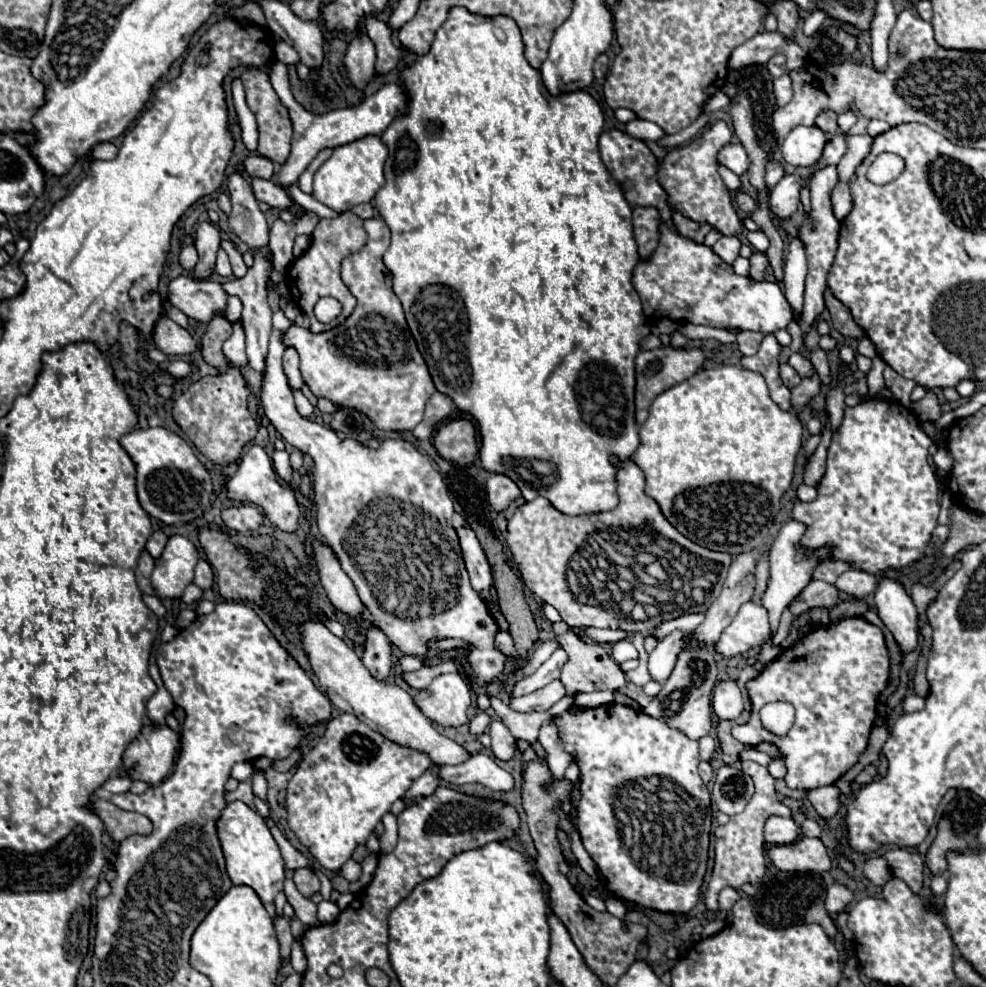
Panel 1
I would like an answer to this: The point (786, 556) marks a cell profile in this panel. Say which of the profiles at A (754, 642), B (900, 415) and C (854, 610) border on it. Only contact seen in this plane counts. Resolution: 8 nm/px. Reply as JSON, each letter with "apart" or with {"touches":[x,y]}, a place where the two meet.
{"A":{"touches":[768,615]},"B":{"touches":[802,534]},"C":"apart"}

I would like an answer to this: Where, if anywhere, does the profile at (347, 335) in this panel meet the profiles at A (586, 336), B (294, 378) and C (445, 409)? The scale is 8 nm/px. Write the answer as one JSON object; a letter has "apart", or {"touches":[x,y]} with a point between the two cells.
{"A":{"touches":[402,306]},"B":{"touches":[299,362]},"C":{"touches":[424,412]}}

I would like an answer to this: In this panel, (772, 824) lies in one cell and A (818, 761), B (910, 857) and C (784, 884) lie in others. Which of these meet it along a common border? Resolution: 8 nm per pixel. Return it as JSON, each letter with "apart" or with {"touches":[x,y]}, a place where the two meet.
{"A":"apart","B":"apart","C":"apart"}

